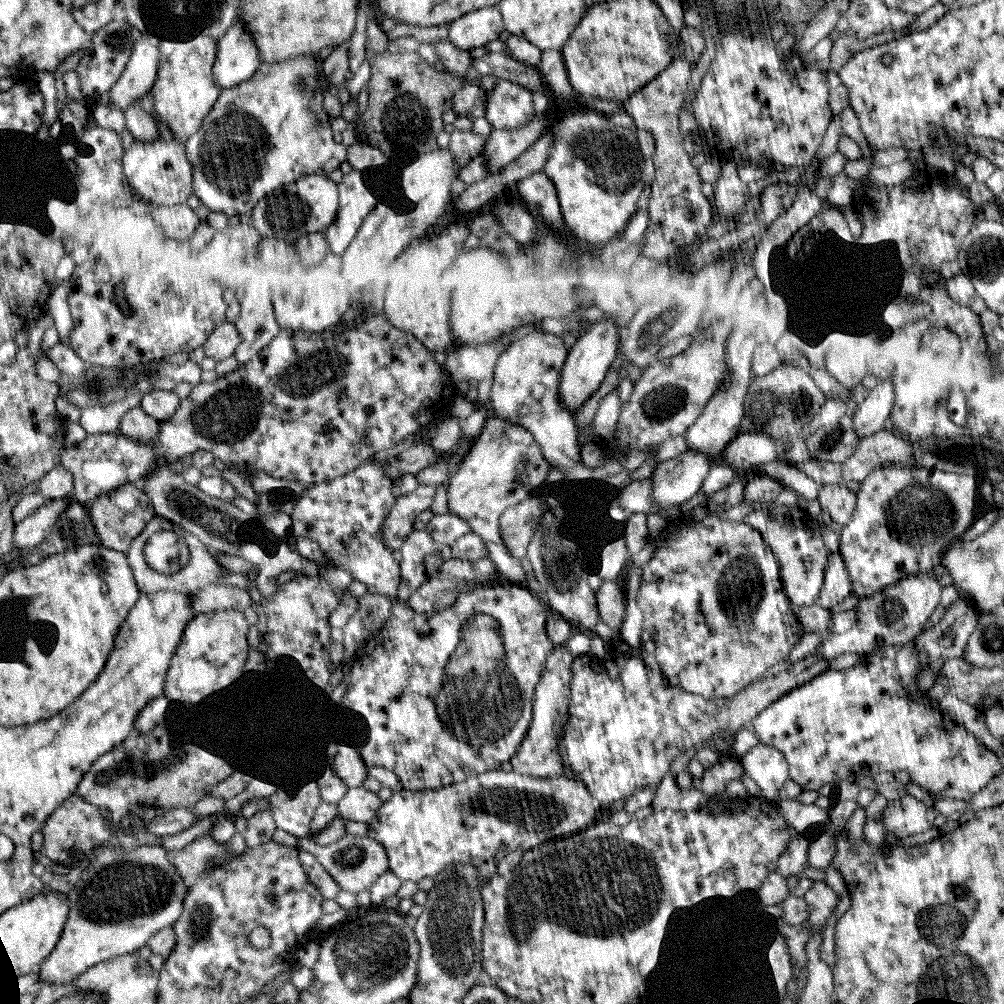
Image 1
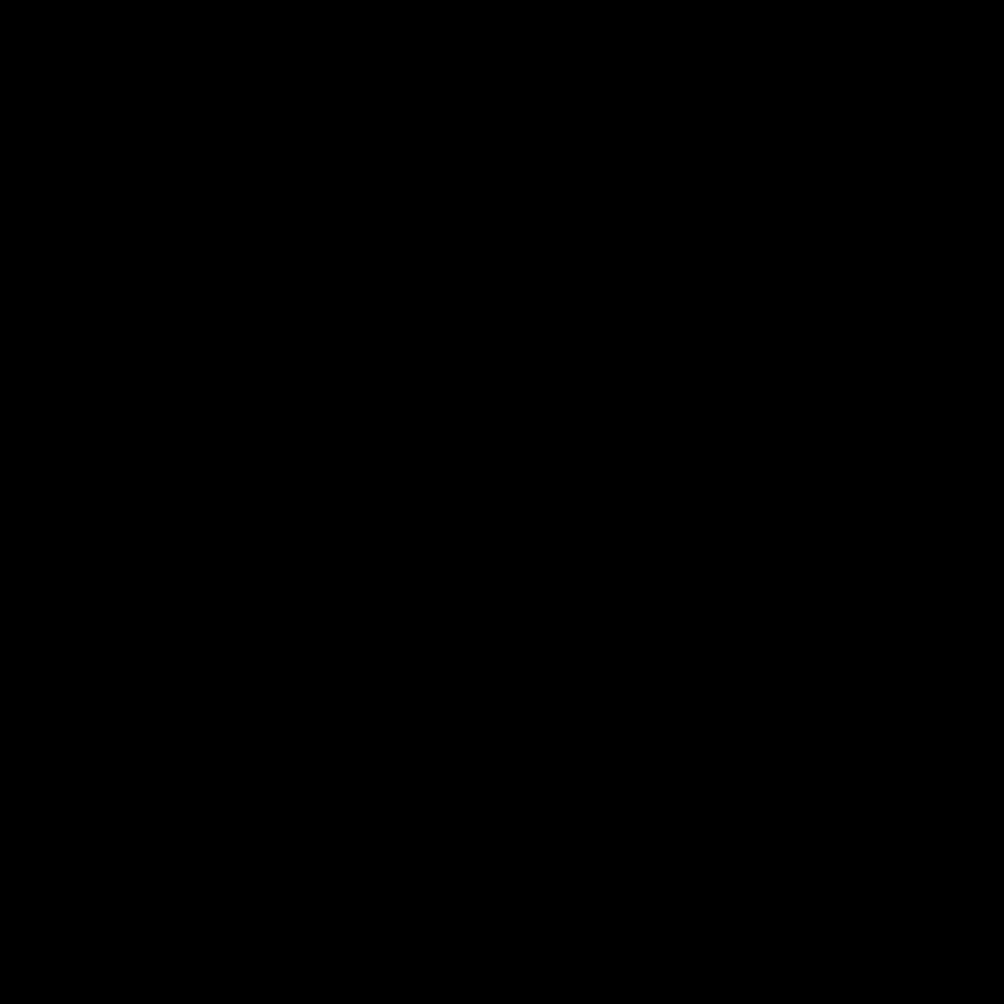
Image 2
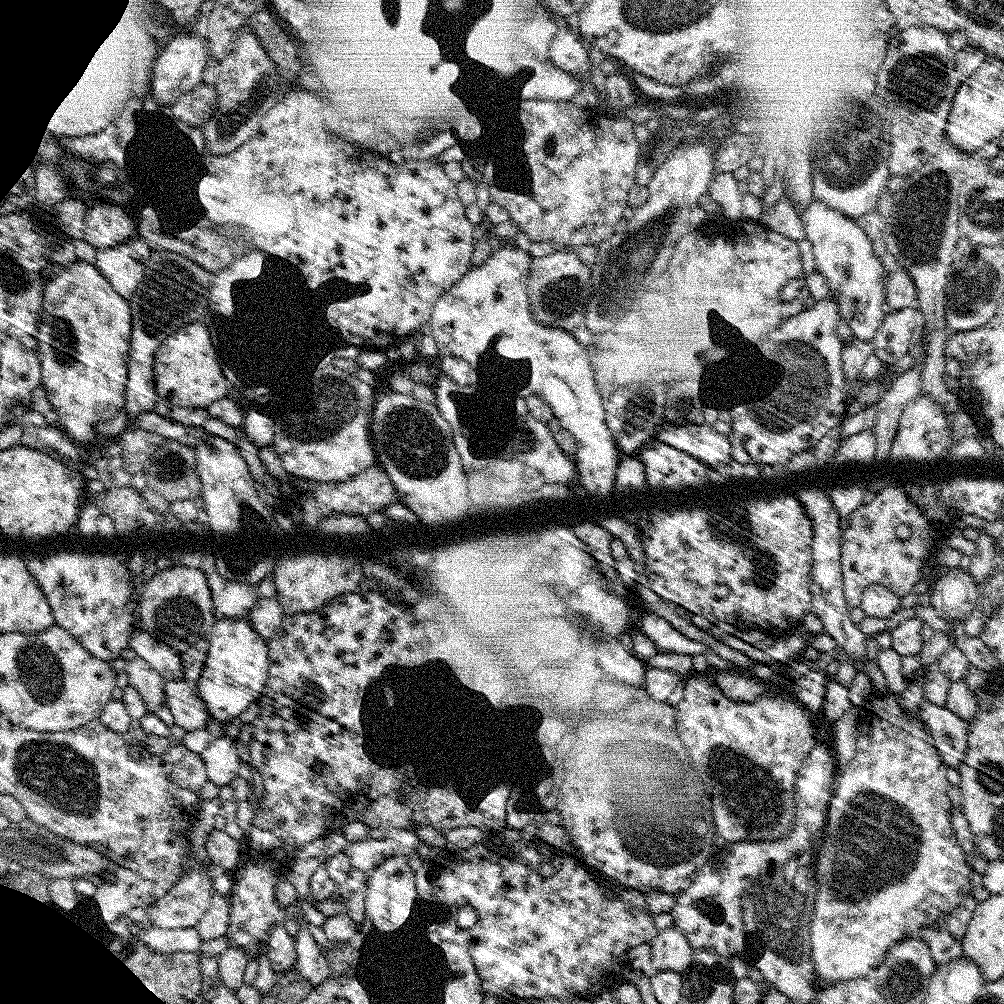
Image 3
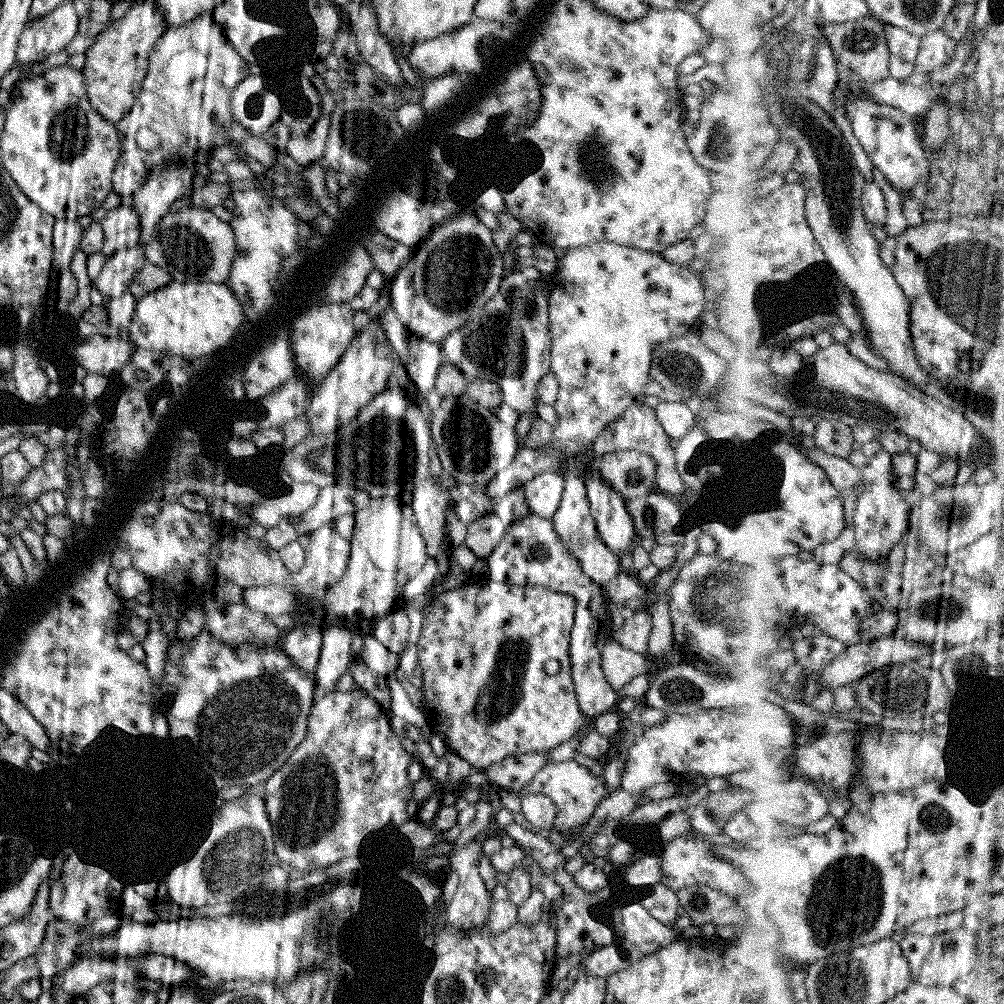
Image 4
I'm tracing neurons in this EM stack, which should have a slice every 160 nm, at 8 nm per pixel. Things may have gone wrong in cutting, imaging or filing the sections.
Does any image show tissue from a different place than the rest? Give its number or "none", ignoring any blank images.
none

